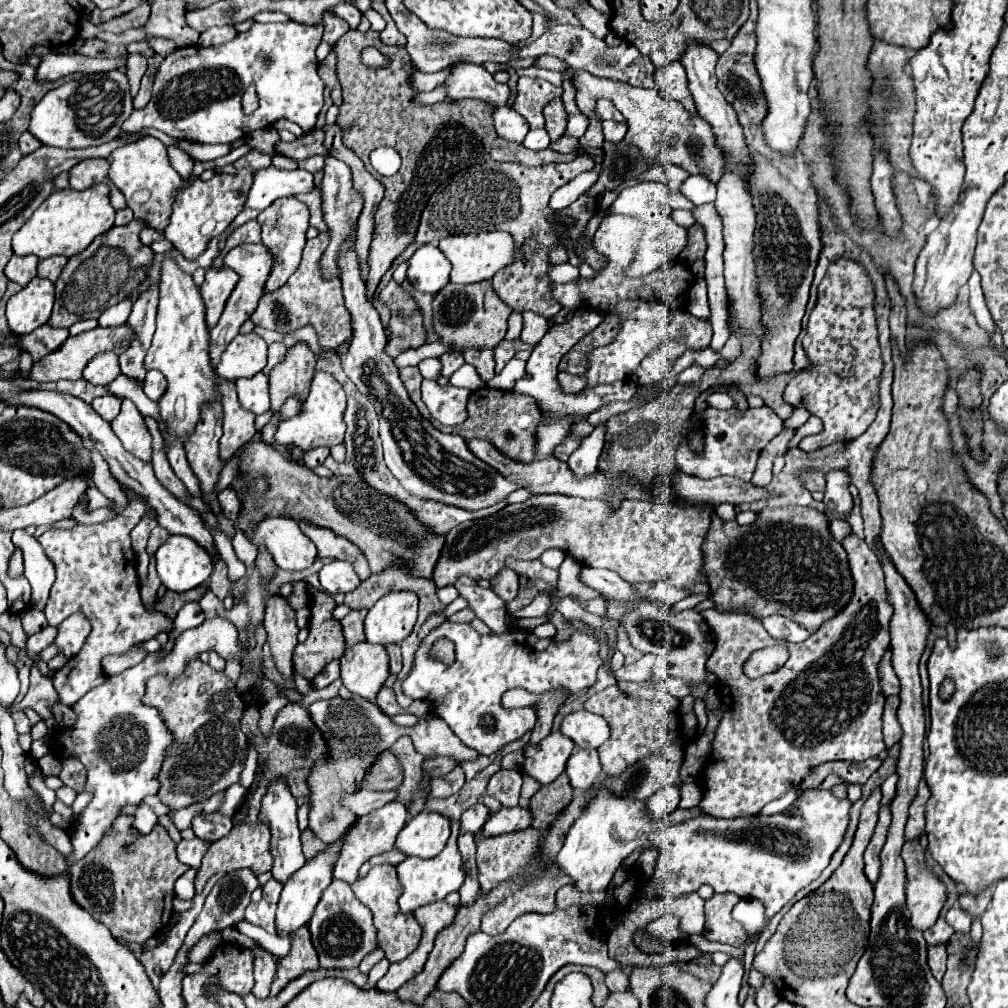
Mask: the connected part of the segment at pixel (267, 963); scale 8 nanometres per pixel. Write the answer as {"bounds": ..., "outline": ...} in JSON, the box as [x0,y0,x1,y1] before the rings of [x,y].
{"bounds":[250,945,276,999],"outline":[[[254,945],[250,951],[254,953],[254,977],[256,977],[252,993],[262,999],[262,997],[268,997],[270,993],[270,985],[276,973],[276,961],[274,961],[274,955],[262,949],[260,945]]]}

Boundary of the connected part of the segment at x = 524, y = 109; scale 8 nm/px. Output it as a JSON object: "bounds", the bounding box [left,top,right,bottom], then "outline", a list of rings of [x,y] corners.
{"bounds":[514,77,562,129],"outline":[[[520,77],[516,91],[518,95],[514,99],[514,109],[530,123],[530,129],[544,127],[542,117],[544,105],[562,95],[562,87],[554,87],[544,79],[532,79],[532,77]]]}

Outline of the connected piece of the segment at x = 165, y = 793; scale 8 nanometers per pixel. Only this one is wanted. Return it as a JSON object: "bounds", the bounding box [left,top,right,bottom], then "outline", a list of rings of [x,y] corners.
{"bounds":[142,659,248,809],"outline":[[[196,659],[174,681],[162,675],[152,677],[142,701],[160,709],[162,719],[176,737],[160,771],[162,787],[158,797],[164,805],[182,809],[198,801],[204,803],[214,793],[232,785],[234,779],[240,779],[244,763],[236,763],[236,759],[246,759],[248,753],[248,741],[240,729],[244,703],[224,673]]]}

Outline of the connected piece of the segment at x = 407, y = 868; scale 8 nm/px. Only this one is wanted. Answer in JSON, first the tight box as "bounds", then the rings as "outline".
{"bounds":[398,833,464,913],"outline":[[[456,833],[448,839],[446,847],[442,849],[440,855],[432,857],[432,859],[420,859],[420,857],[406,857],[398,867],[398,879],[404,887],[404,893],[398,899],[400,911],[402,913],[412,913],[422,905],[434,903],[434,901],[442,901],[448,893],[458,891],[464,883],[464,871],[462,871],[462,857],[456,845]]]}

